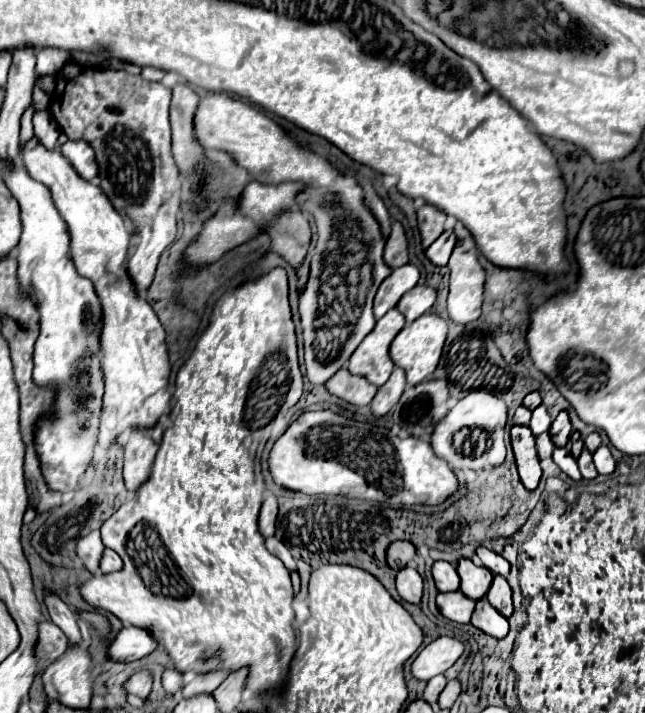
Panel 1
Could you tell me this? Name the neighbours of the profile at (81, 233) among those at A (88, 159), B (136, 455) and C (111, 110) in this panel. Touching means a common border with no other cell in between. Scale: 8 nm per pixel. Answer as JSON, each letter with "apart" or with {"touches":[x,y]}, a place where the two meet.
{"A":{"touches":[73,166]},"B":{"touches":[137,430]},"C":{"touches":[111,204]}}

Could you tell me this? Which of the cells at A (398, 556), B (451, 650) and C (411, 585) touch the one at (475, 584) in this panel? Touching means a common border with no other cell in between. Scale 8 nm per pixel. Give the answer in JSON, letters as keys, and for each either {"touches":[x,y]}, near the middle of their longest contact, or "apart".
{"A":"apart","B":"apart","C":"apart"}

